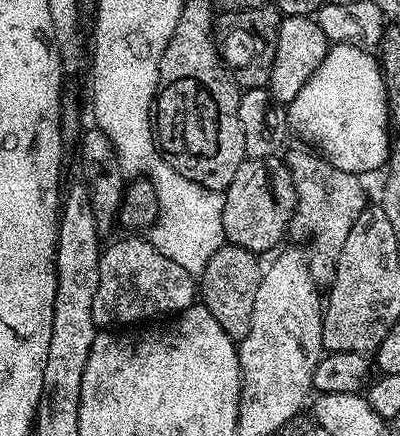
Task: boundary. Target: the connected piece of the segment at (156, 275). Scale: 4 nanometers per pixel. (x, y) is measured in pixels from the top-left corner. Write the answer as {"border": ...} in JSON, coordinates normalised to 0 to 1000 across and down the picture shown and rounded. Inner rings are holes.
{"border":[[[323,541],[305,555],[283,555],[260,567],[248,594],[248,663],[238,670],[233,739],[248,752],[333,752],[340,739],[363,739],[370,729],[393,729],[400,720],[450,722],[455,711],[485,700],[498,683],[498,656],[485,631],[468,624],[438,596],[418,596],[398,569],[388,569],[360,544]]]}

